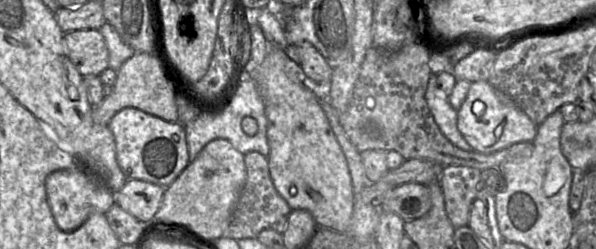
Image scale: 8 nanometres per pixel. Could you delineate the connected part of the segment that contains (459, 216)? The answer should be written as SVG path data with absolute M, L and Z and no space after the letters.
M467 166L443 167L439 183L445 198L446 214L455 229L467 226L470 208L480 190L481 171Z

